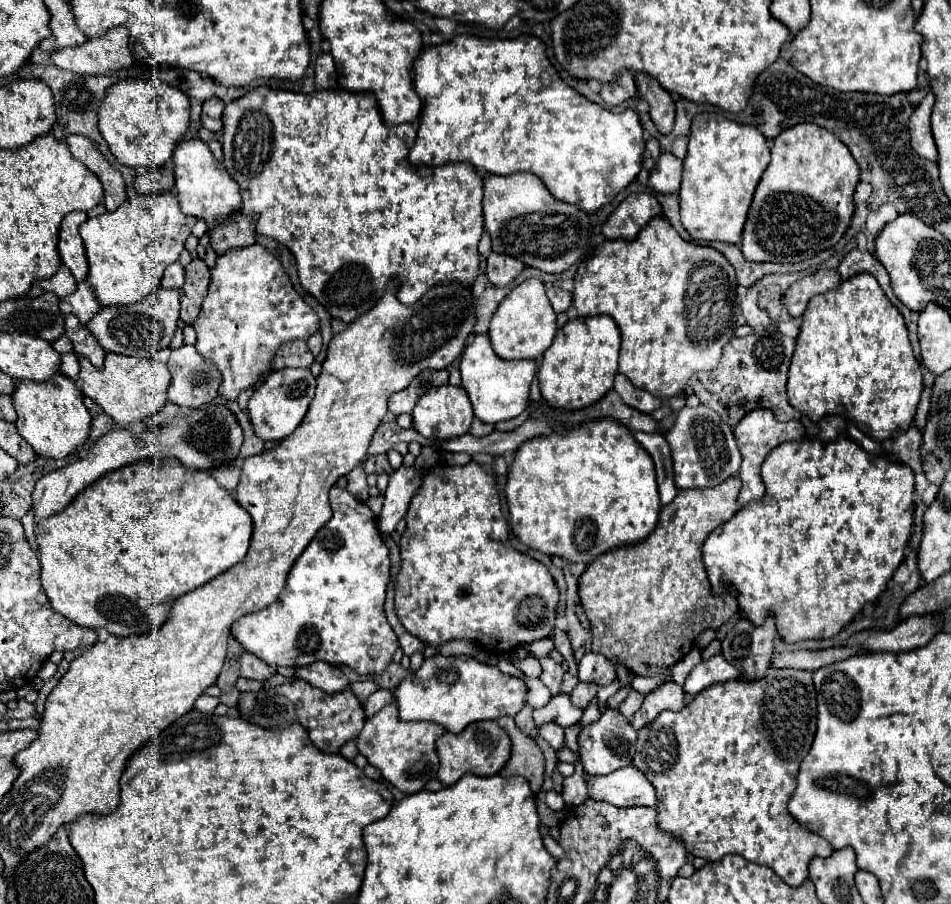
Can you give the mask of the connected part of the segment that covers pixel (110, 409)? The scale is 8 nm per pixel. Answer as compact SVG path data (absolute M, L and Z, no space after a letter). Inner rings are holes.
M108 352L104 356L104 368L94 368L86 358L78 356L80 374L76 386L92 398L118 426L131 427L140 432L145 427L145 419L154 416L166 404L166 388L170 384L170 372L166 364L156 358L132 358Z

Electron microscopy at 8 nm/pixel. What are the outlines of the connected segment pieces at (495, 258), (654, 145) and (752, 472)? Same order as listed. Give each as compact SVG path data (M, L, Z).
M490 252L486 262L488 262L488 266L486 266L488 280L494 286L506 286L524 270L524 264L518 258L512 258L512 256L506 256L506 254Z
M652 138L652 140L648 140L648 142L646 142L642 168L644 168L644 170L650 170L650 168L656 164L658 156L660 156L660 144L658 144L658 140L654 140L654 138Z
M756 408L756 410L748 412L738 422L738 426L734 428L734 438L736 438L738 448L740 448L740 454L742 454L742 466L740 466L740 472L738 472L738 476L742 480L742 490L738 494L738 504L740 506L746 506L748 502L760 500L764 496L764 490L766 488L764 488L764 482L760 478L760 464L764 462L766 454L774 446L778 446L778 444L782 444L786 440L796 440L796 442L802 440L804 438L804 426L802 426L802 422L798 418L790 420L790 422L780 422L780 420L774 418L774 414L770 410Z

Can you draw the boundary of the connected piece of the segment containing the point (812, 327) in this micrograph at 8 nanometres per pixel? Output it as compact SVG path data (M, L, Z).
M856 274L840 282L834 290L814 296L802 314L800 334L788 372L788 400L810 420L820 420L826 414L850 418L866 436L884 440L894 430L906 430L914 420L922 394L920 364L912 354L904 316L886 298L880 284L870 274Z

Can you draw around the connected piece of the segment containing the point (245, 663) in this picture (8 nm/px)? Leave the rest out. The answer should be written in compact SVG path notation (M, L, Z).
M242 650L240 654L240 676L242 678L252 678L252 680L266 680L274 674L274 668L270 668L266 662L260 658L252 656L250 652Z

